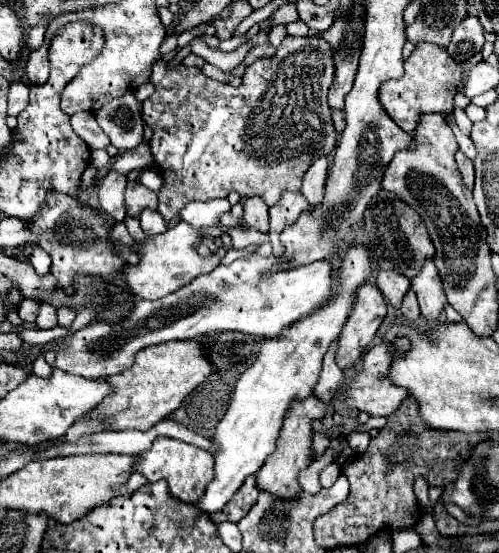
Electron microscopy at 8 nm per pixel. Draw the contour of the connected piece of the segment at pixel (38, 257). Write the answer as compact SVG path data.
M35 246L35 248L33 248L33 254L31 254L31 264L33 264L35 272L43 276L45 272L49 272L49 268L51 268L51 256L49 256L43 248Z

